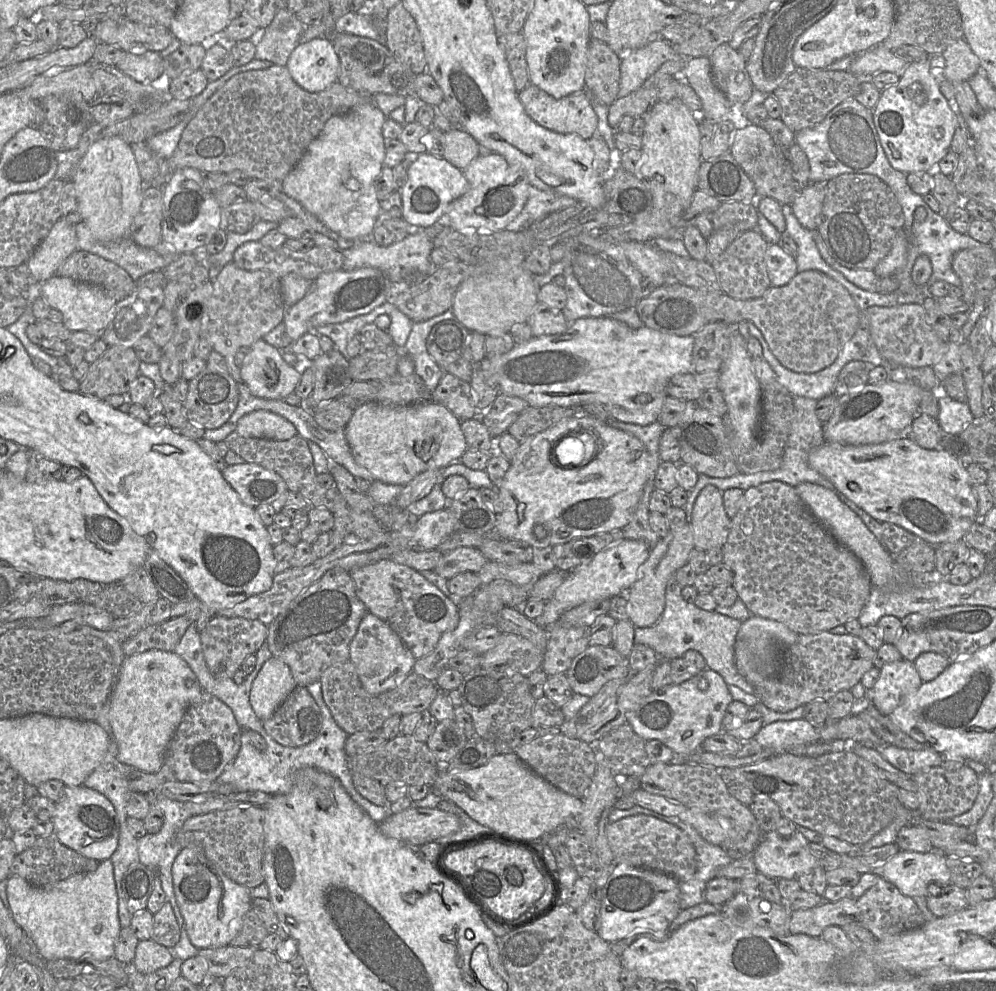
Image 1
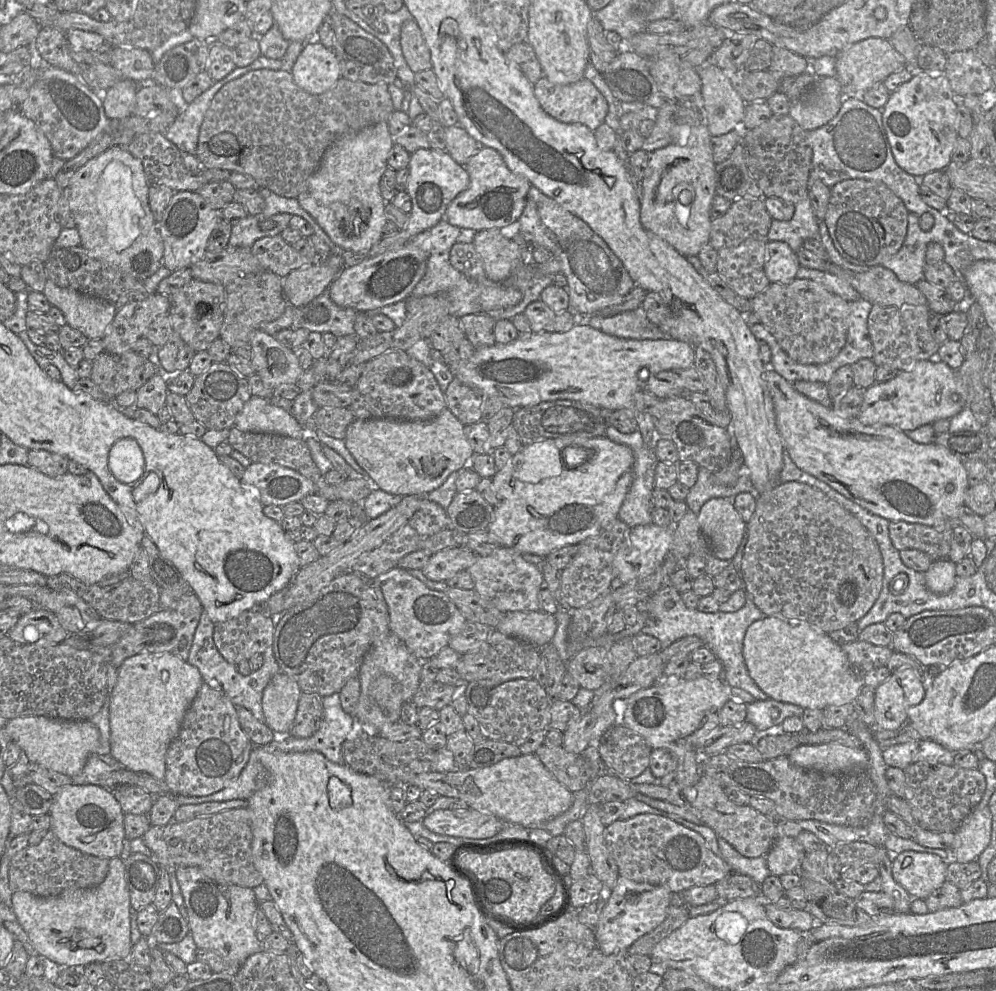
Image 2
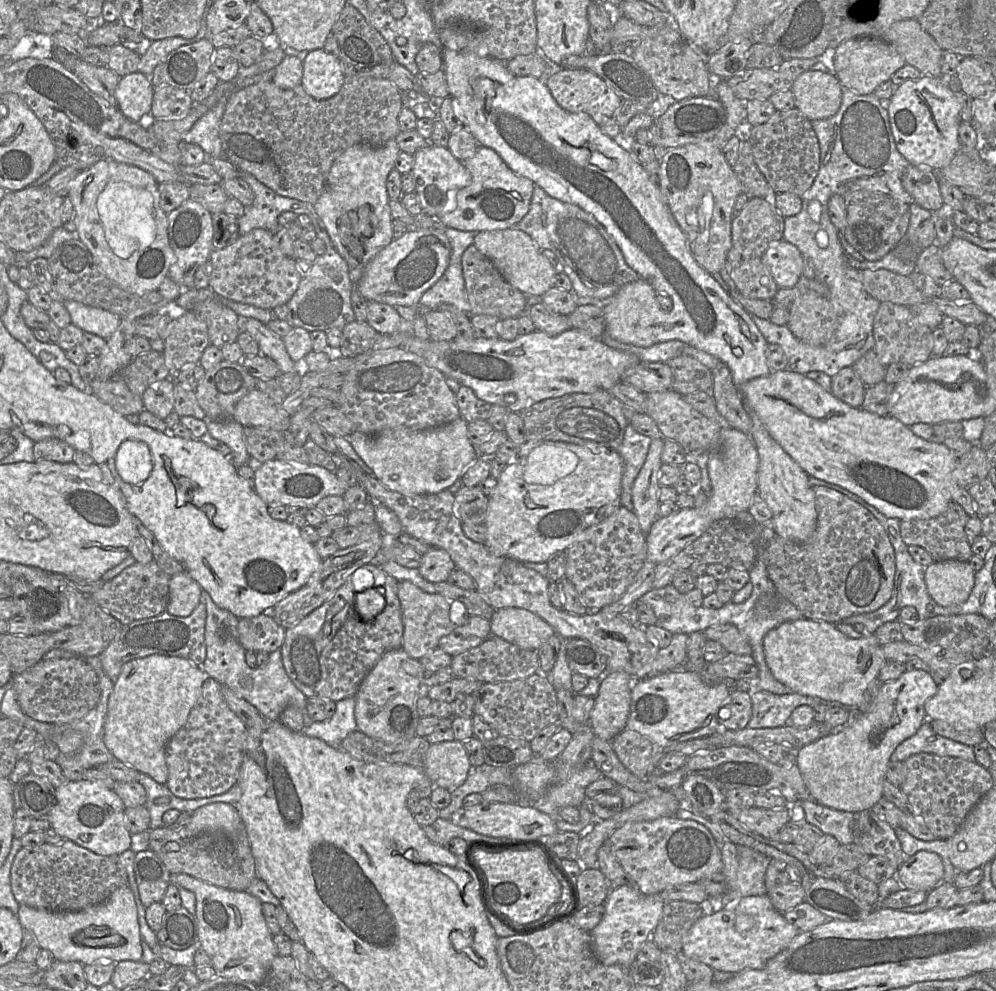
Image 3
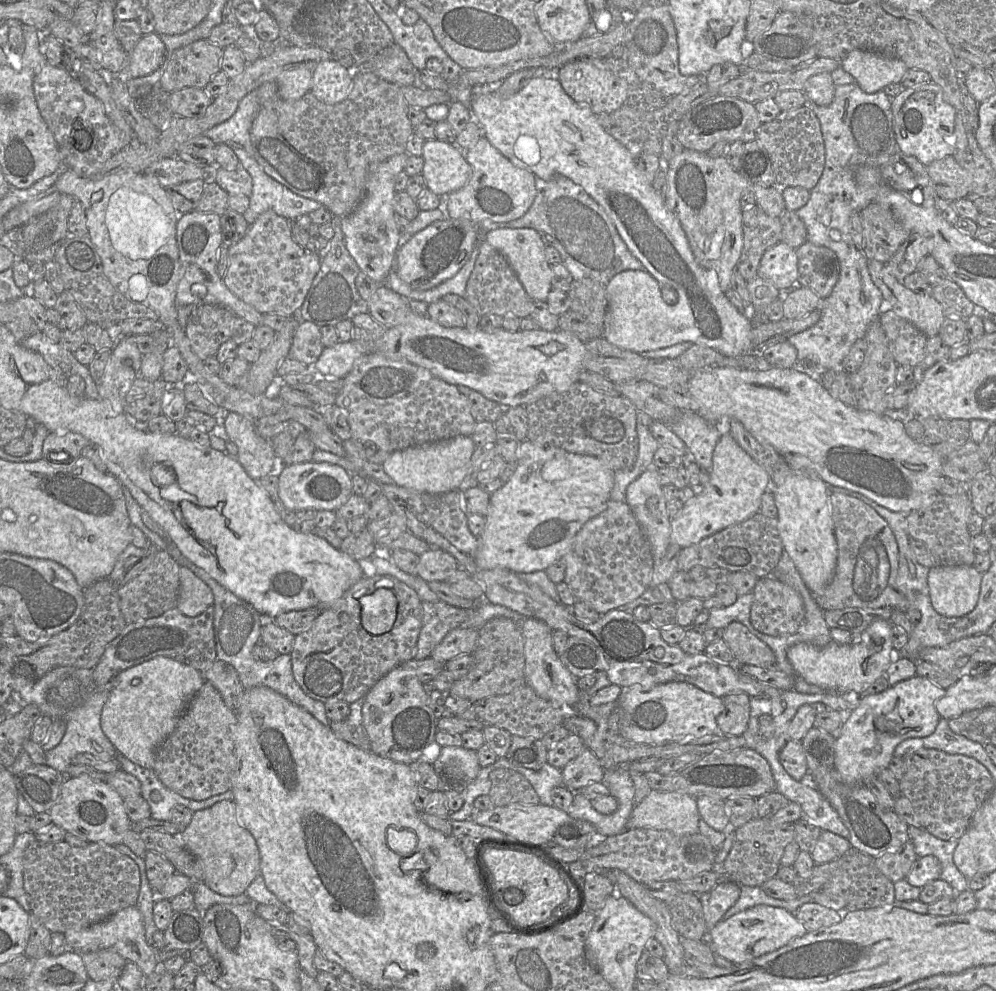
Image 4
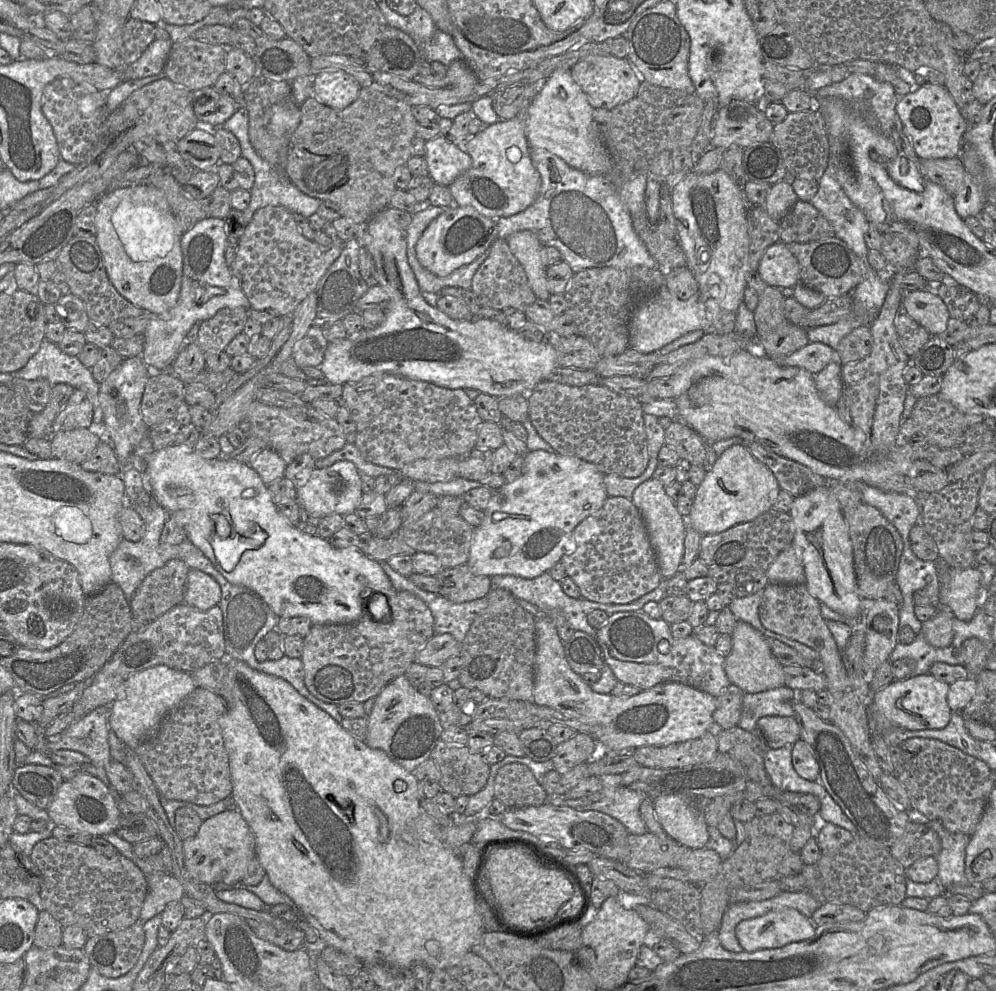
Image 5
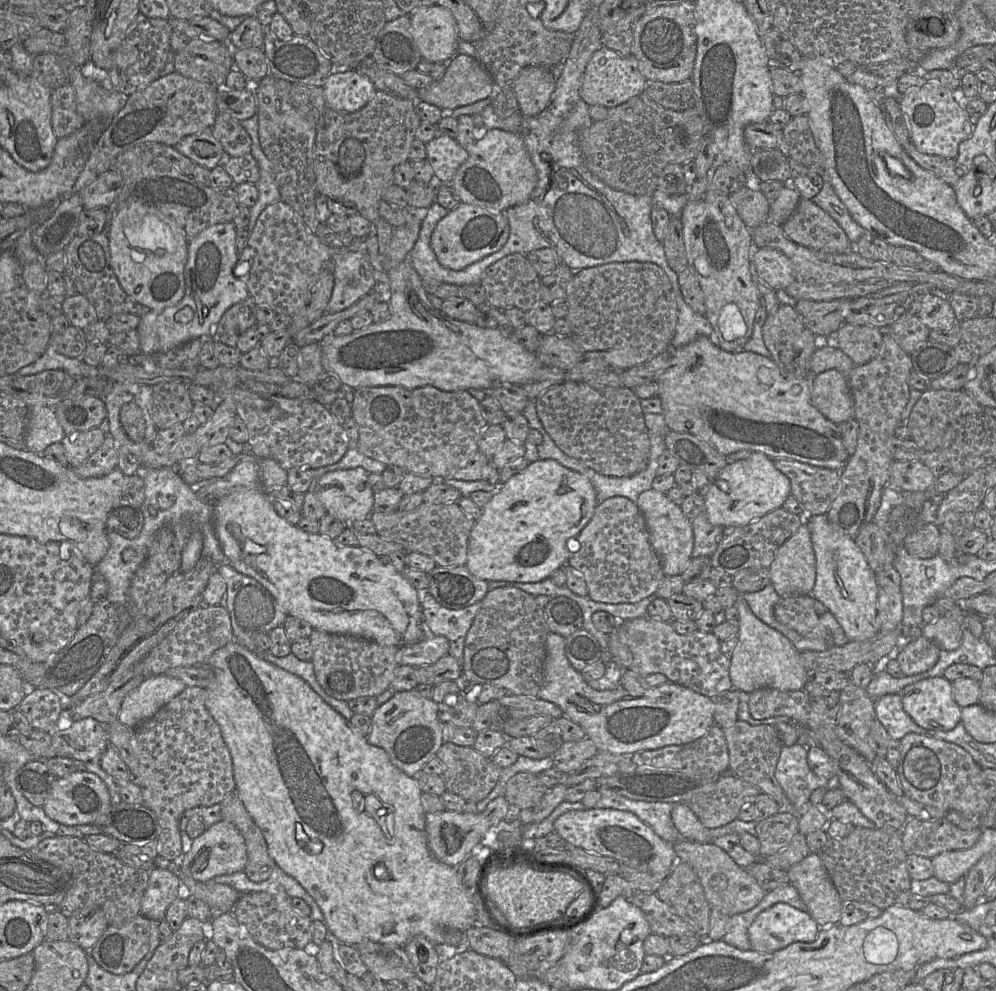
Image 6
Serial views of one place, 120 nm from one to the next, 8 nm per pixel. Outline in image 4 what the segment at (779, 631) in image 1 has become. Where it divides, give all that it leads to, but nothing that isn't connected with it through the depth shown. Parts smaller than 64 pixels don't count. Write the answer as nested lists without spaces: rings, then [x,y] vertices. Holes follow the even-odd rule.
[[[874,620],[861,634],[857,644],[839,644],[831,641],[823,647],[806,642],[791,646],[787,651],[794,675],[802,677],[807,683],[840,693],[851,694],[854,701],[865,694],[868,687],[881,675],[893,661],[896,650],[892,644],[893,625],[889,620]]]

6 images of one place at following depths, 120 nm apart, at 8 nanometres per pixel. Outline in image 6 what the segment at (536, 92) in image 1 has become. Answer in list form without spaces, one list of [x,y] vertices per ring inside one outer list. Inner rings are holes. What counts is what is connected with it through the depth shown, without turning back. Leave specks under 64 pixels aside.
[[[601,46],[590,58],[583,75],[581,98],[589,105],[613,108],[643,93],[647,79],[640,72],[637,60],[632,56],[621,56]]]

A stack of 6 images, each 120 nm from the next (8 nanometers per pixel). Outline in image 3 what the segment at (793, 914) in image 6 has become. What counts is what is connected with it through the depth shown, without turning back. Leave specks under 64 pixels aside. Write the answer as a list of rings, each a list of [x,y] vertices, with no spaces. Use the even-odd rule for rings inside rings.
[[[768,894],[741,898],[737,904],[703,915],[691,927],[684,939],[681,952],[713,970],[736,974],[745,969],[759,970],[785,949],[800,933],[776,910]]]

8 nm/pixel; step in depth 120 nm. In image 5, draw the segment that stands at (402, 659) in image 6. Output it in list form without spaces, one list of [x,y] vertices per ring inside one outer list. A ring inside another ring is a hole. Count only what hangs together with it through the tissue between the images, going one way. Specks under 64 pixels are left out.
[[[435,634],[416,653],[414,662],[427,667],[441,667],[451,657],[460,656],[462,644],[451,634]]]

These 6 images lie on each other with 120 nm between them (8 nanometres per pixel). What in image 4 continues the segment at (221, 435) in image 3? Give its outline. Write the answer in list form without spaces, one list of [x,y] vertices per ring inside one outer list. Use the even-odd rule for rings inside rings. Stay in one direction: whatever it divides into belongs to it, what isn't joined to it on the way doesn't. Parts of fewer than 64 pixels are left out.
[[[225,412],[222,426],[228,439],[237,445],[236,459],[249,477],[258,480],[272,472],[276,456],[269,441],[258,435],[255,421],[238,413]]]

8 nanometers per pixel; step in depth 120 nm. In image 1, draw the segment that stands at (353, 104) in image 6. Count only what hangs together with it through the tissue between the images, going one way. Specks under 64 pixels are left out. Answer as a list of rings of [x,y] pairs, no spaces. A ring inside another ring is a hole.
[[[329,37],[299,43],[286,64],[294,81],[309,92],[320,92],[338,79],[340,61]]]

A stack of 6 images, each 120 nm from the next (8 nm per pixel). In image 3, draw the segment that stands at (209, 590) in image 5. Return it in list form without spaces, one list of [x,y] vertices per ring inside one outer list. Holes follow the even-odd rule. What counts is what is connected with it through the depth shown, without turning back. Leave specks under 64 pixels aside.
[[[186,572],[171,577],[166,612],[179,617],[189,616],[200,603],[202,591]]]

